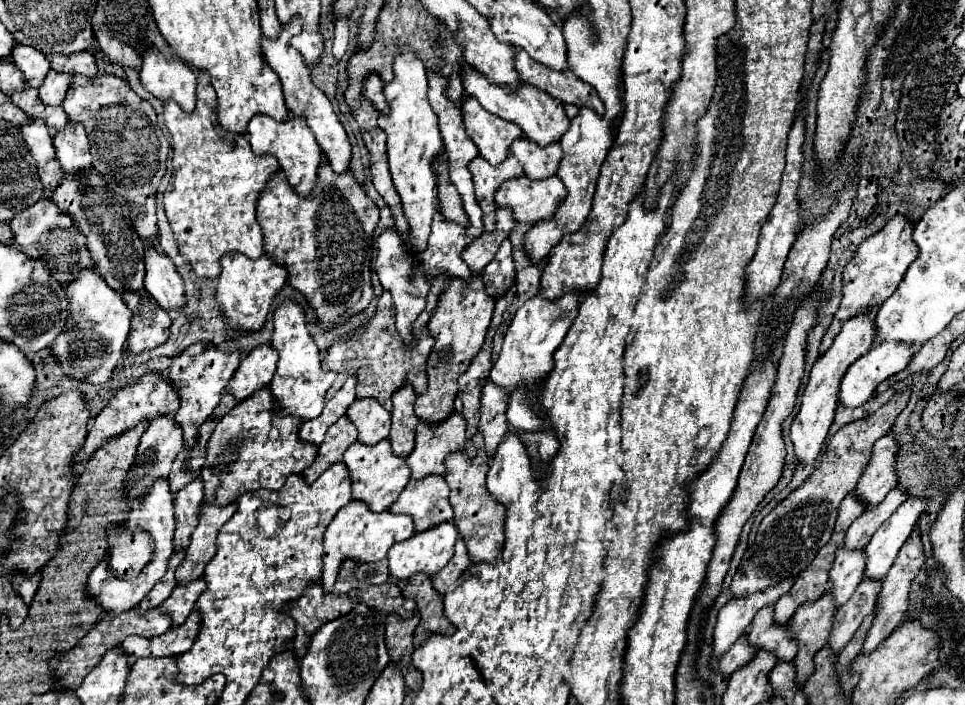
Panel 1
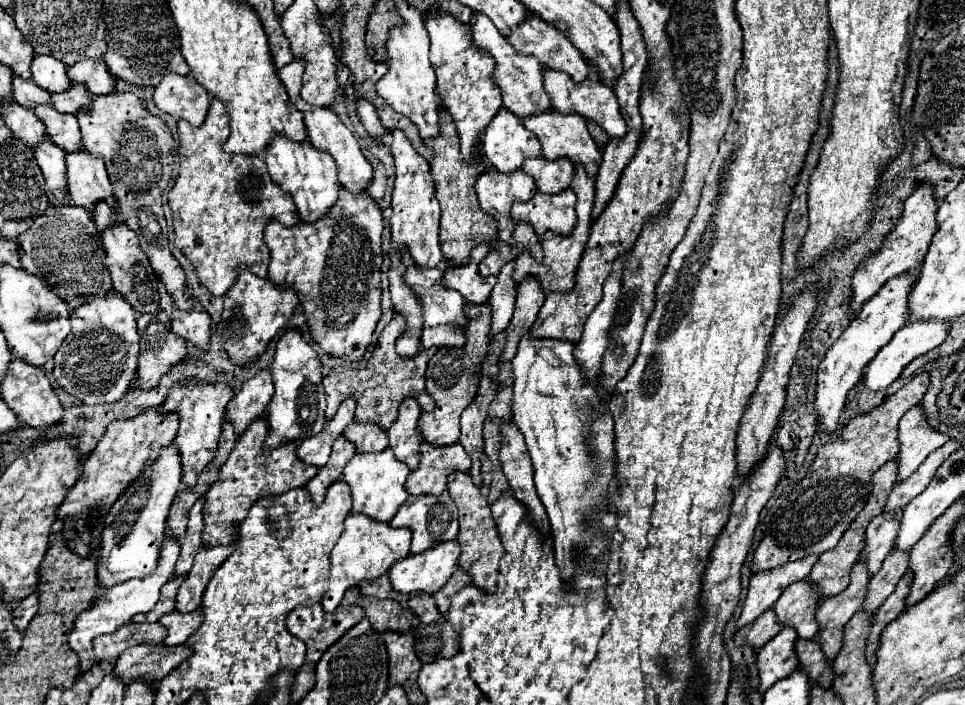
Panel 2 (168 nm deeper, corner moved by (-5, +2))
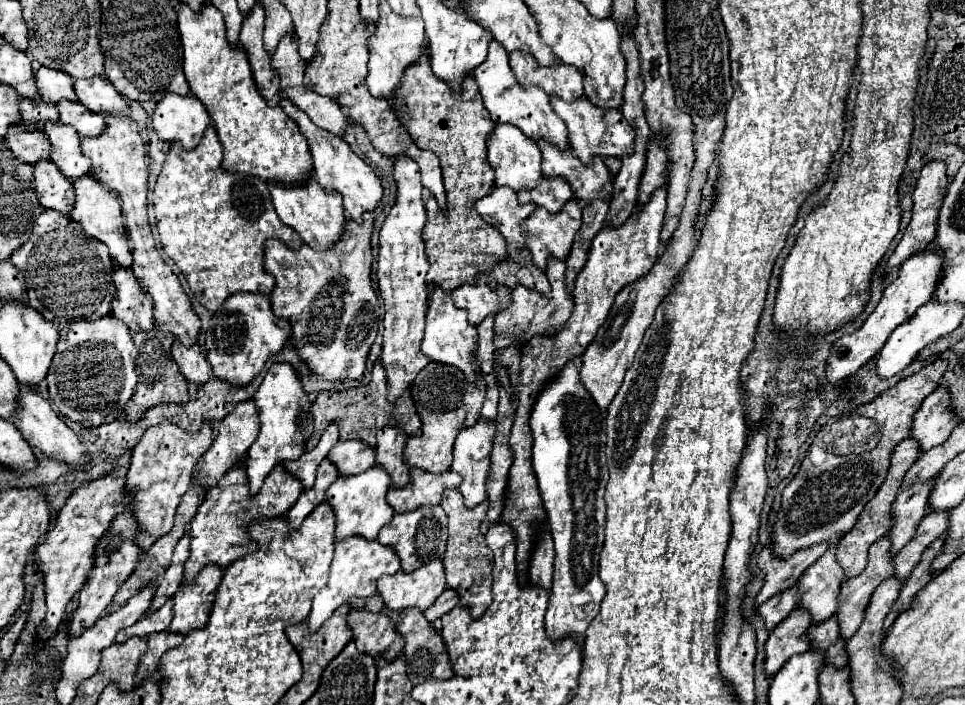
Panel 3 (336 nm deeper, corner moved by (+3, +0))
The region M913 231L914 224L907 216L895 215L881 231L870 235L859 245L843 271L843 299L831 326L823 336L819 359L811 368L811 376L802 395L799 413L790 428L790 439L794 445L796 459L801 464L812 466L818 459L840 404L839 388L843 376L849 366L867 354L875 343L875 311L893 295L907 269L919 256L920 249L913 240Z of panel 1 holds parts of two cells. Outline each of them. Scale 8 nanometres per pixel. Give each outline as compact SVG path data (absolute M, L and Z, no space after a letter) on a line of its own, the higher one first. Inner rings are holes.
M895 215L887 222L881 231L870 235L861 245L853 258L846 265L842 276L842 297L841 303L835 312L831 326L823 336L820 346L820 354L833 344L838 333L841 332L844 324L848 319L862 313L868 308L877 310L878 306L885 303L889 296L897 290L905 272L909 269L911 263L919 256L920 249L916 241L913 240L914 224L905 215Z
M868 308L845 322L841 332L837 334L833 344L820 354L817 362L811 368L811 376L805 386L799 413L794 418L790 428L790 439L794 445L796 459L801 464L812 466L818 459L825 439L835 419L839 401L839 388L845 372L852 363L863 357L875 343L877 328L875 309Z

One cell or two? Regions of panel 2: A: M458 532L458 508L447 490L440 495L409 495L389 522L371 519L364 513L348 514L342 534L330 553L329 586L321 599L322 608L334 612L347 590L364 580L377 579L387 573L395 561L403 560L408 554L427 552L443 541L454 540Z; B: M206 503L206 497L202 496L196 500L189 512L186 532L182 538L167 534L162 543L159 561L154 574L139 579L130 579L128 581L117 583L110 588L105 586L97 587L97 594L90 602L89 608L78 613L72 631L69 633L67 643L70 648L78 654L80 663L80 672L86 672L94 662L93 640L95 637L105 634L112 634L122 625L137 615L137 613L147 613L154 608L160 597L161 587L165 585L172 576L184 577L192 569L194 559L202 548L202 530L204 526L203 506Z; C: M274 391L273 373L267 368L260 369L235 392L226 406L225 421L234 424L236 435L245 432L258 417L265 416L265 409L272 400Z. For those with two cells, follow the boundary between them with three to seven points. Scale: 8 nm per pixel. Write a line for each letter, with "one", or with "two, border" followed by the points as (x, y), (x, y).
A: two, border (388, 523), (394, 527), (407, 527), (410, 530), (412, 534), (409, 547), (410, 553)
B: two, border (180, 539), (178, 541), (180, 549), (174, 565), (173, 575)
C: one

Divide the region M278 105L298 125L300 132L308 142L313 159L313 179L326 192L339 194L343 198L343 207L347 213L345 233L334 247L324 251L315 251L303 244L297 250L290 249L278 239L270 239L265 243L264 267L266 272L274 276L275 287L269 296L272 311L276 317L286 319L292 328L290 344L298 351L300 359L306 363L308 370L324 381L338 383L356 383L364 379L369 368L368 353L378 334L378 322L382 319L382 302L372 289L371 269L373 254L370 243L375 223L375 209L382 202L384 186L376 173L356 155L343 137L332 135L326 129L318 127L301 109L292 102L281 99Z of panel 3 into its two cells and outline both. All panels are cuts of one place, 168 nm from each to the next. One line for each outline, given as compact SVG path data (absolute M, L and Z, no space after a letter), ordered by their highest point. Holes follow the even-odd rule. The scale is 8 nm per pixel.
M281 99L278 105L298 125L300 132L308 142L308 148L313 159L313 179L323 187L326 192L339 194L343 198L343 207L347 218L360 224L364 212L375 212L382 202L384 186L376 173L356 155L343 137L332 135L326 129L318 127L301 109L295 107L292 102Z
M364 212L362 223L347 219L345 233L334 247L315 251L303 244L297 250L290 249L278 239L265 243L264 267L274 276L275 287L269 296L272 311L276 317L286 319L292 328L290 344L298 351L300 359L308 370L324 381L356 383L364 379L369 368L368 353L378 334L378 322L382 319L382 302L372 289L371 269L373 254L370 243L375 223L373 212Z

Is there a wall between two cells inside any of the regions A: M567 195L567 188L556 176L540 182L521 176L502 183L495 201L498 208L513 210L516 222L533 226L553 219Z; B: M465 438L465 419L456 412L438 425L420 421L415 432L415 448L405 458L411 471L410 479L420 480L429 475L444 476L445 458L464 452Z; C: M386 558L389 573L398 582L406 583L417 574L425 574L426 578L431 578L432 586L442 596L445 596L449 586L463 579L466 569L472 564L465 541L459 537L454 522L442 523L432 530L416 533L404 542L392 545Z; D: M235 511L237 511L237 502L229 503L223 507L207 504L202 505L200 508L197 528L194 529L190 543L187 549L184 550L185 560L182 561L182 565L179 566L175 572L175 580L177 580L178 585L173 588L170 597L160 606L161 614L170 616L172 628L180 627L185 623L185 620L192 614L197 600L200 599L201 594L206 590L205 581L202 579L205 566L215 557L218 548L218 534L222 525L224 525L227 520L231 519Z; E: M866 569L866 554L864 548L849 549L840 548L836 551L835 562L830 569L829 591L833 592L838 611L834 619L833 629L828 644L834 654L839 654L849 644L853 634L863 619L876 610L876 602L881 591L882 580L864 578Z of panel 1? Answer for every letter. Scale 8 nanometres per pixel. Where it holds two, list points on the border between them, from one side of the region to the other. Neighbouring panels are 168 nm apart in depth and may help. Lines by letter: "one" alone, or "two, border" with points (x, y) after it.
A: one
B: one
C: two, border (459, 537), (455, 542), (452, 556), (446, 565), (431, 578)
D: two, border (201, 578), (199, 577), (186, 585), (178, 584)
E: two, border (864, 578), (852, 594), (838, 608)

